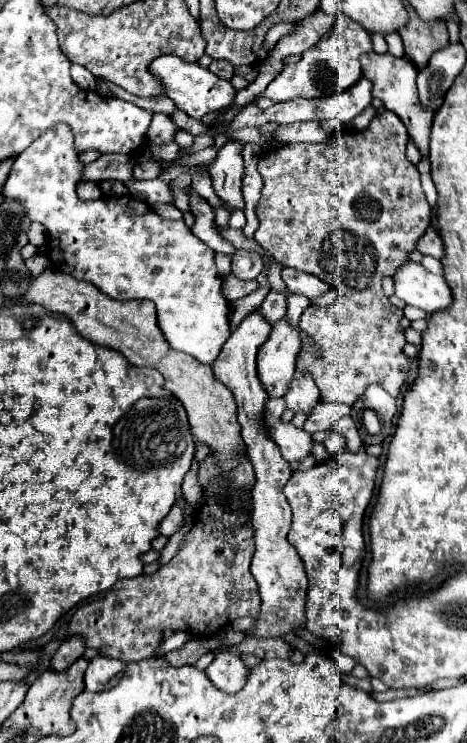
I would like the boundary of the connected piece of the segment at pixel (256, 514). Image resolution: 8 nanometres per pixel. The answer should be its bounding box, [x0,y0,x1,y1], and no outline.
[211,312,307,638]

